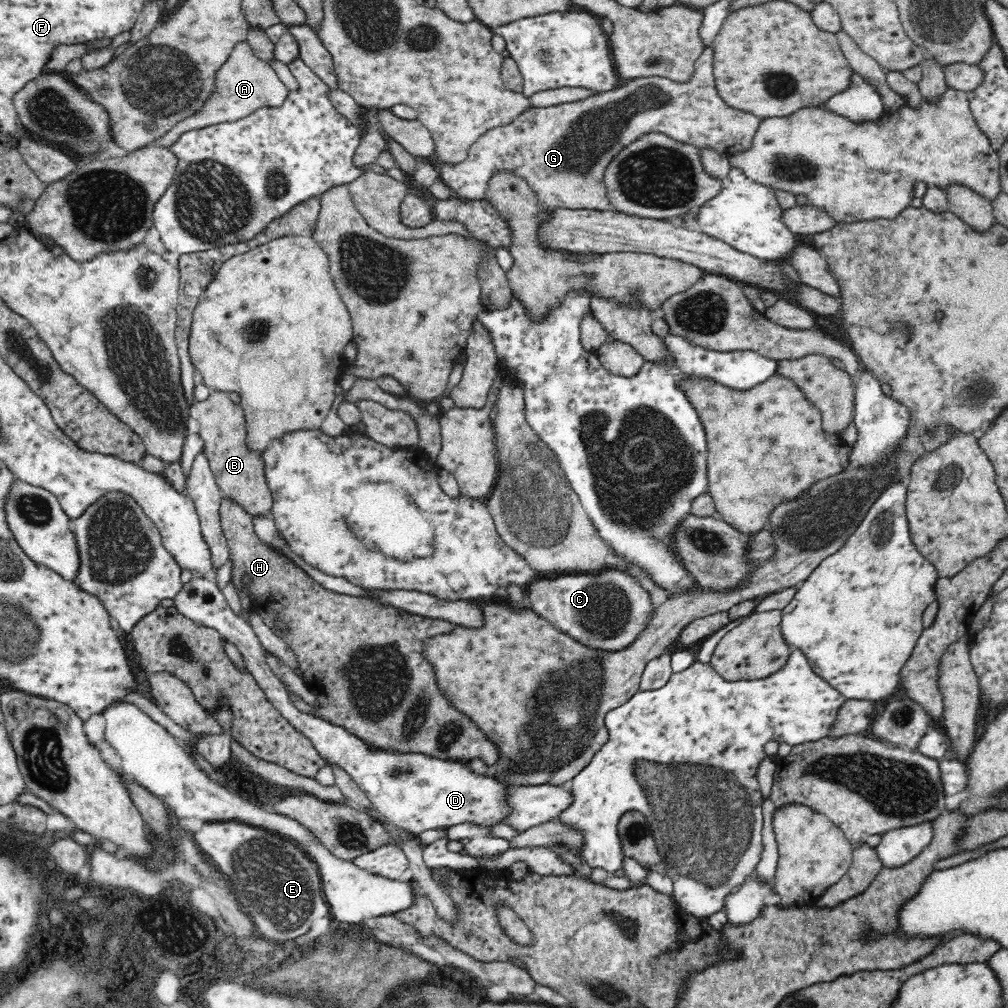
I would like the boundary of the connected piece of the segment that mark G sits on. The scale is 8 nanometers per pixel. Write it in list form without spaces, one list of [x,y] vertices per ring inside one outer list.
[[[705,47],[695,64],[690,80],[678,83],[664,77],[640,77],[623,82],[615,90],[597,93],[584,100],[562,102],[546,108],[527,108],[510,124],[492,128],[480,135],[469,148],[466,160],[460,164],[444,164],[432,152],[432,162],[440,173],[440,179],[447,184],[453,195],[464,199],[485,198],[490,177],[499,170],[512,169],[534,189],[538,201],[553,209],[605,211],[612,206],[607,198],[603,183],[604,169],[627,144],[649,132],[662,132],[676,141],[692,144],[698,148],[711,148],[727,157],[736,151],[750,148],[754,135],[761,123],[754,113],[736,109],[726,104],[719,96],[713,75],[714,51]]]

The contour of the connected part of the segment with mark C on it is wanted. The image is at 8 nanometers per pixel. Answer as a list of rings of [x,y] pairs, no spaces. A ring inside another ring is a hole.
[[[615,567],[600,573],[566,573],[553,579],[536,579],[526,587],[528,600],[530,600],[530,610],[580,644],[598,650],[608,652],[624,650],[626,646],[630,646],[638,638],[638,634],[648,626],[649,620],[652,620],[652,616],[654,616],[655,608],[648,591],[630,574]]]

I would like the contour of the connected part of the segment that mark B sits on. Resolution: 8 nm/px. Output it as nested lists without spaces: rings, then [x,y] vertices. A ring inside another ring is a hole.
[[[215,391],[204,401],[198,401],[188,410],[190,418],[200,424],[200,437],[204,440],[205,454],[224,497],[242,505],[252,518],[268,515],[273,505],[272,493],[264,475],[261,451],[248,447],[246,415],[240,405],[234,404],[225,392]]]

